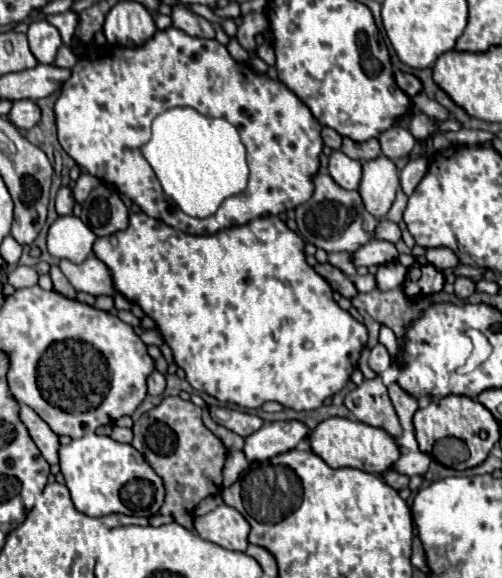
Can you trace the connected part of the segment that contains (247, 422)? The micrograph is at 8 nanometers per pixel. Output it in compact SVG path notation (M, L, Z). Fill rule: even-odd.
M212 406L210 408L210 416L216 424L236 432L242 438L248 438L250 434L254 434L256 430L260 430L264 426L264 420L256 414L248 414L248 412L238 412L238 410L230 410L230 408L220 408L220 406Z

